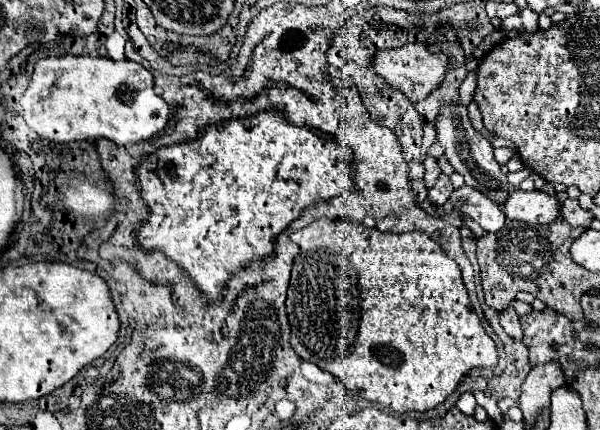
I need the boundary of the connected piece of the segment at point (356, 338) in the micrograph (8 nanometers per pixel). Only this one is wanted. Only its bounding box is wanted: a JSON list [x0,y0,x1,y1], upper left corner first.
[287,218,497,414]

